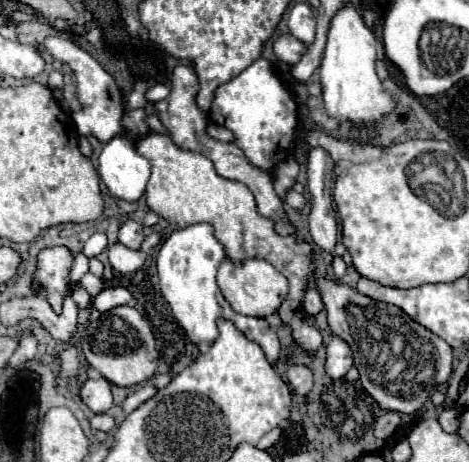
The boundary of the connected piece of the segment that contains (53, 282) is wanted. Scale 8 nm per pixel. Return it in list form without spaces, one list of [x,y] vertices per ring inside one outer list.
[[[65,246],[43,248],[37,254],[37,266],[33,272],[31,288],[37,296],[43,296],[51,304],[55,314],[61,314],[63,300],[73,290],[69,280],[71,266],[73,266],[73,254]]]

